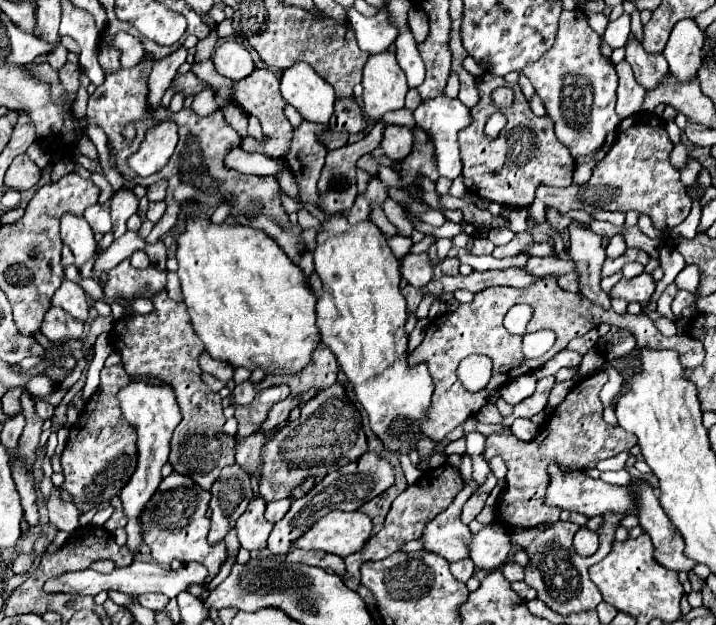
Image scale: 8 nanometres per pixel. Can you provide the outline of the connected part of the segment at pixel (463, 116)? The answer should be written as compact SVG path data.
M438 96L434 100L428 100L428 102L422 102L416 110L414 110L414 118L416 118L416 124L422 126L434 140L436 144L436 155L438 156L438 170L440 170L440 176L446 176L446 178L456 178L460 172L462 172L462 162L460 159L460 150L458 140L458 132L462 128L466 128L470 124L470 110L458 100L450 100L446 96Z

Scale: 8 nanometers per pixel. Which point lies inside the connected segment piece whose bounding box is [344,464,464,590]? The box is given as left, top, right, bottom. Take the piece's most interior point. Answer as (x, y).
(433, 493)

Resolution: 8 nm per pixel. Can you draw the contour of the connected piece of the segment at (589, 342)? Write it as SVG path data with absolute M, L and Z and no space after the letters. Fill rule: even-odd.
M590 330L590 332L586 332L584 336L570 340L568 348L570 348L570 350L576 350L576 352L580 352L580 354L586 354L586 352L596 344L596 340L598 340L598 332L596 332L596 330Z

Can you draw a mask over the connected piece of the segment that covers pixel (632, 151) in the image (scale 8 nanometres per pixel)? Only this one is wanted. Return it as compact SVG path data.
M638 112L632 114L628 118L624 118L618 126L618 134L616 134L616 142L612 144L610 152L592 168L592 176L586 184L570 184L568 188L550 188L550 186L538 186L536 190L536 198L532 202L532 206L528 208L528 216L532 216L538 224L542 224L542 214L544 214L544 206L552 206L562 214L564 210L578 210L578 206L582 206L584 210L620 210L620 212L628 212L635 210L640 214L650 216L653 225L658 230L668 230L678 226L690 212L692 200L686 194L686 188L680 180L680 172L670 164L670 152L672 152L672 142L666 134L664 128L664 120L658 118L656 114L650 112Z

